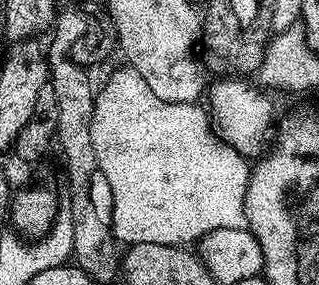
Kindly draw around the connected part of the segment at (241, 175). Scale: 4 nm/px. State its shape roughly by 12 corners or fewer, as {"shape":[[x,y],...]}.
{"shape":[[127,65],[91,136],[120,244],[246,228],[248,160]]}

